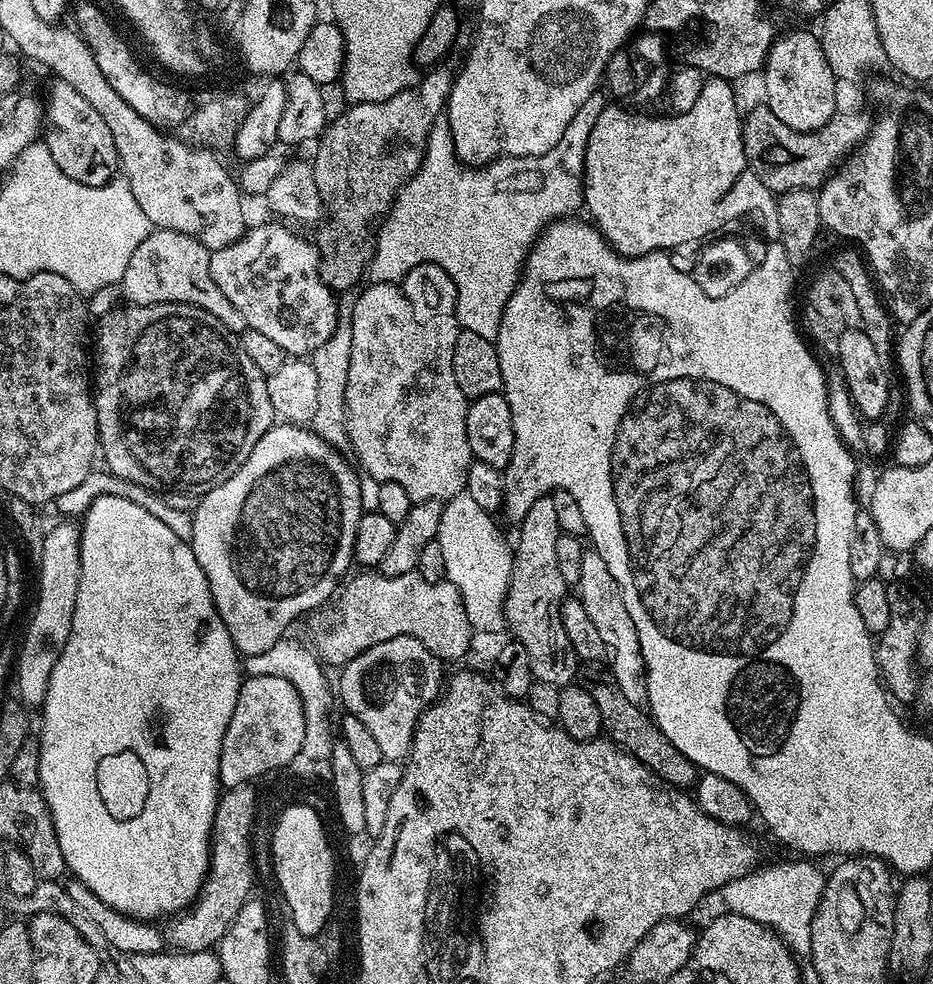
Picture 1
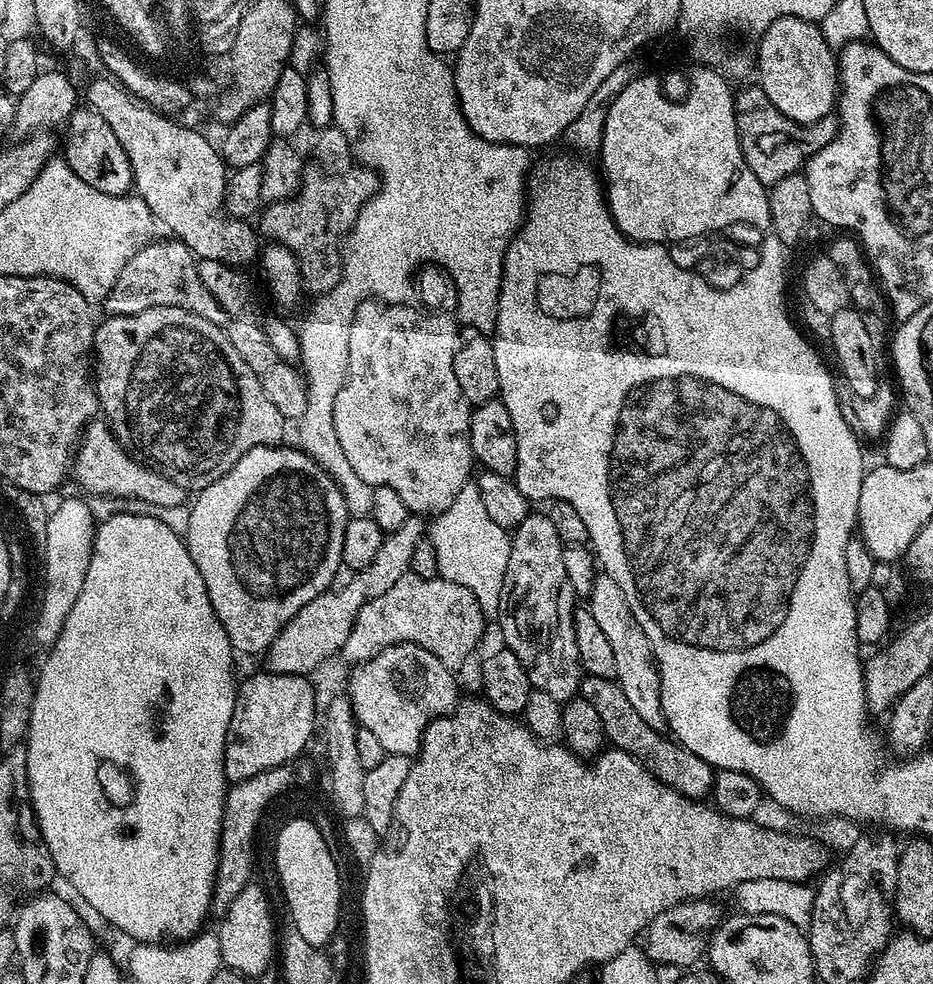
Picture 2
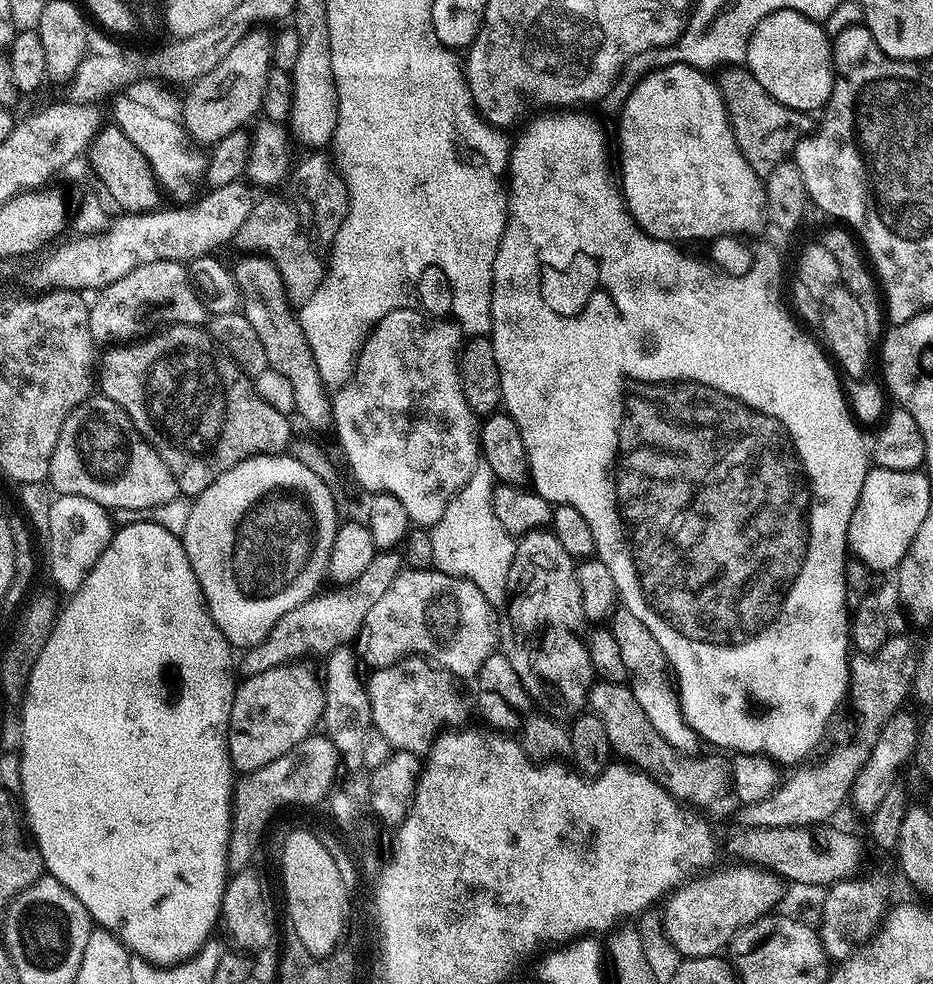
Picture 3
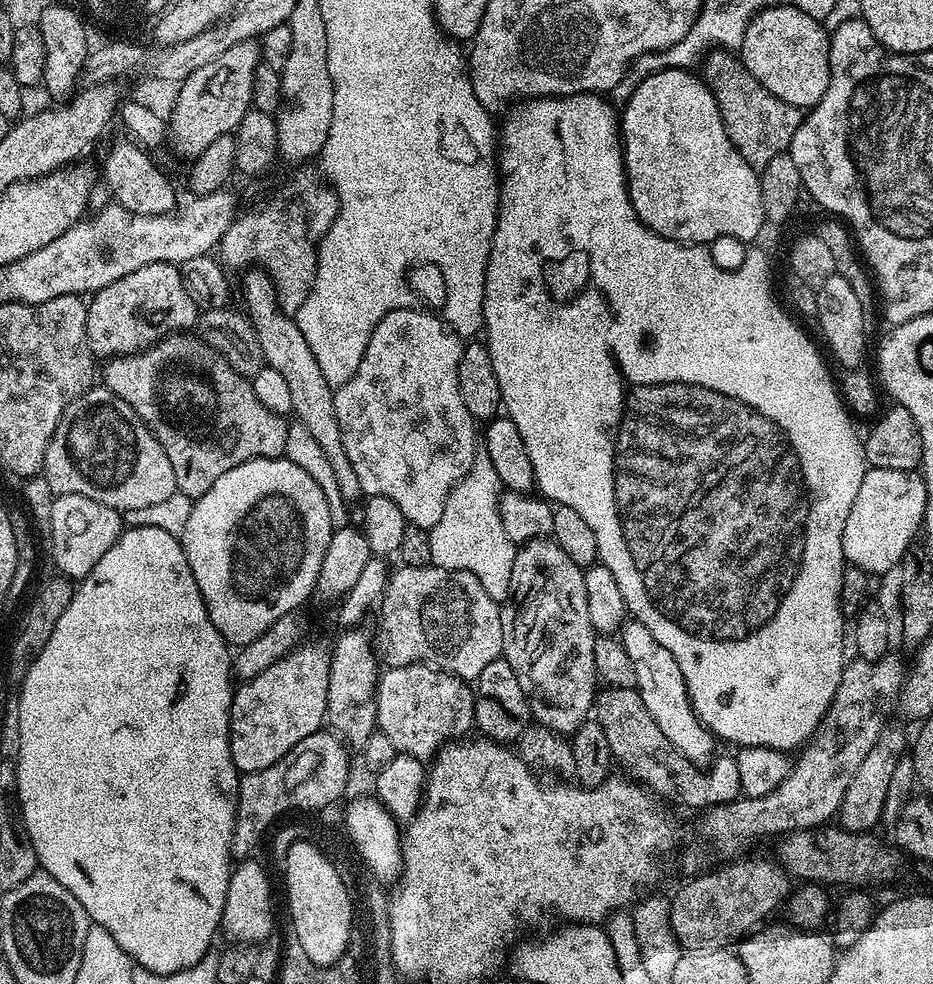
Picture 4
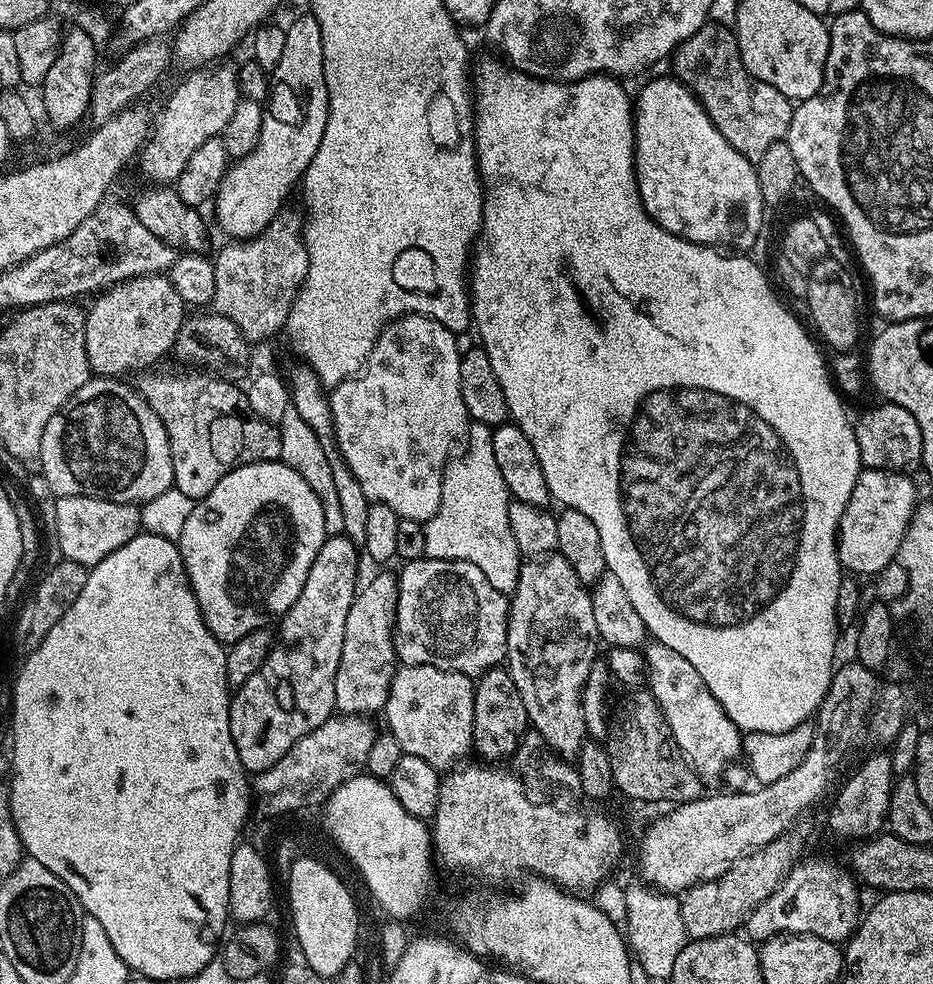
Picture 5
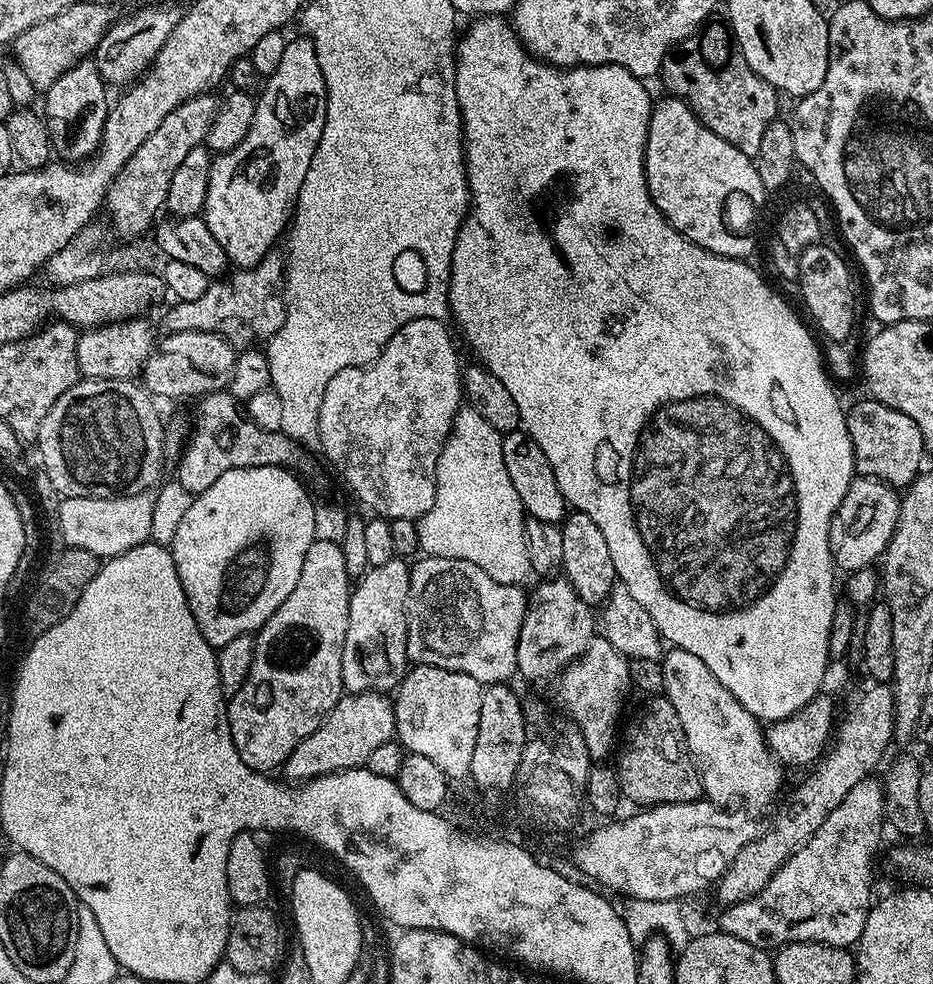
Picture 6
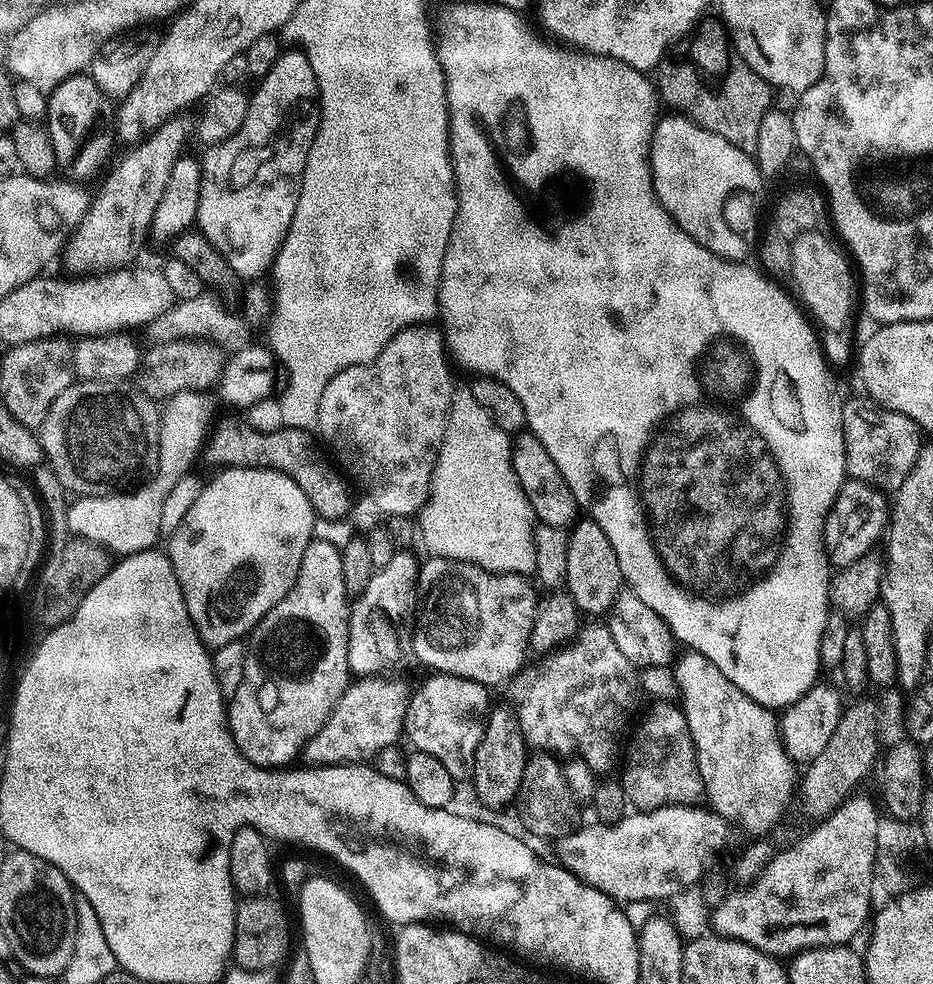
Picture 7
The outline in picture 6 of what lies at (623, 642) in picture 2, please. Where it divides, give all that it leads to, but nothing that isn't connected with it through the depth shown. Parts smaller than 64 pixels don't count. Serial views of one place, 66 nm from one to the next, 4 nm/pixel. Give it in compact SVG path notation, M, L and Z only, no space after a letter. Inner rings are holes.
M669 647L662 657L662 667L662 692L674 706L678 722L682 722L684 745L700 779L701 793L721 806L745 804L752 810L766 807L779 794L785 769L768 748L761 721L742 707L738 698L710 674L710 666L702 658L694 658L690 650Z

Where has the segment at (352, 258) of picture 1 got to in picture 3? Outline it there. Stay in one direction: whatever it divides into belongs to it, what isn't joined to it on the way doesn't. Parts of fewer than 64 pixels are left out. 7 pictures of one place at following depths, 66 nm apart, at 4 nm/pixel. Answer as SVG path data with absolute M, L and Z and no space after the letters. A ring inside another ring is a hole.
M324 150L309 151L308 157L293 167L279 191L261 195L264 197L253 203L235 239L237 245L245 244L248 247L245 249L255 250L274 262L282 274L288 299L296 306L305 304L318 286L322 286L328 274L332 240L349 210L344 177L340 175L333 157L326 153Z

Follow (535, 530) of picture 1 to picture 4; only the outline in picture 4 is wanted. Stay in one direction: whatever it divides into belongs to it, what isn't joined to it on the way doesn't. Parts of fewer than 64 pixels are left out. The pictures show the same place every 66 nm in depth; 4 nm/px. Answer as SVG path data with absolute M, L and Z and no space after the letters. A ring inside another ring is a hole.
M541 538L531 540L525 544L519 545L516 549L514 558L514 570L510 570L510 590L508 591L507 600L503 601L500 609L502 618L502 658L510 662L514 674L518 674L518 683L521 684L522 690L528 695L528 703L532 706L532 719L537 724L546 726L550 730L559 732L561 736L568 738L572 733L582 726L584 721L589 719L596 703L596 693L598 691L598 677L596 667L594 666L594 642L598 633L592 629L590 614L586 611L586 582L584 581L584 568L575 564L573 558L566 554L562 547L556 544L552 538Z

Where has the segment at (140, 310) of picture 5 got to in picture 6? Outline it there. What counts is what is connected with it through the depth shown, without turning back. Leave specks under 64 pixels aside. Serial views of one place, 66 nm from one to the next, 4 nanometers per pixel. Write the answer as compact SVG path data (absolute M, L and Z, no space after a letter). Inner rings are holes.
M148 318L115 320L112 324L101 324L99 328L83 329L78 335L78 366L80 375L86 380L132 380L144 371L144 363L156 346L158 332L152 329Z

